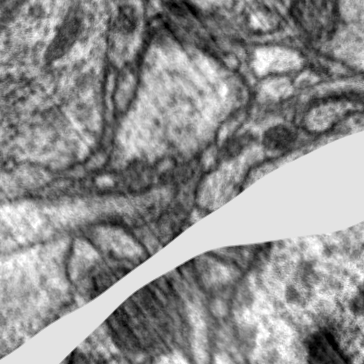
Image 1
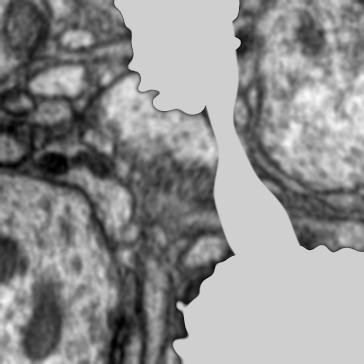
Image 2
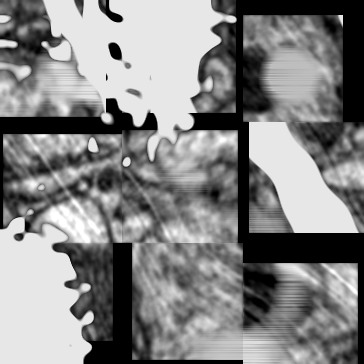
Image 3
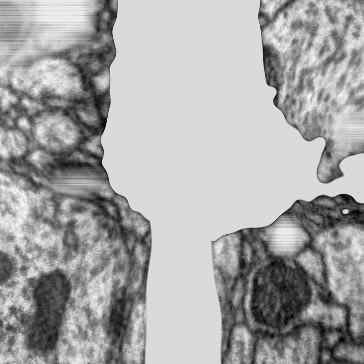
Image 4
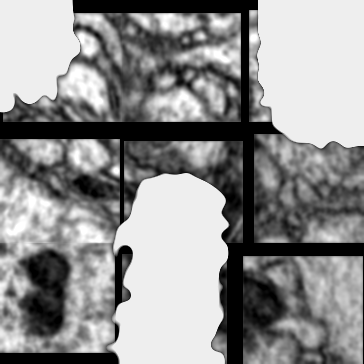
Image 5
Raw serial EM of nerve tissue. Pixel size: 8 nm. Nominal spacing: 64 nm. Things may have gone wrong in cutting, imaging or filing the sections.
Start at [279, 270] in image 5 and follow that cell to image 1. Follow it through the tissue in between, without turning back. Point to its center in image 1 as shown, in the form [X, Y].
[85, 254]

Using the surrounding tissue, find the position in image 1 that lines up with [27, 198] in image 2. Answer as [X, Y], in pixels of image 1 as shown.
[350, 242]

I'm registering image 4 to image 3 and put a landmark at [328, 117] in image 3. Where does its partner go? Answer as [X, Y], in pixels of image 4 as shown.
[98, 342]

